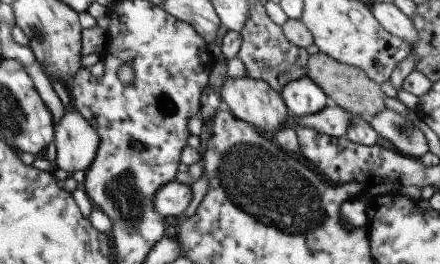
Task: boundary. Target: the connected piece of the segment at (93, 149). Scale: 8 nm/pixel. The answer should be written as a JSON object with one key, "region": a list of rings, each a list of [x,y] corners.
{"region":[[[74,105],[65,108],[61,121],[54,125],[54,140],[56,145],[56,166],[66,170],[70,175],[76,170],[87,171],[99,148],[99,135],[95,126],[89,124],[81,116]]]}

